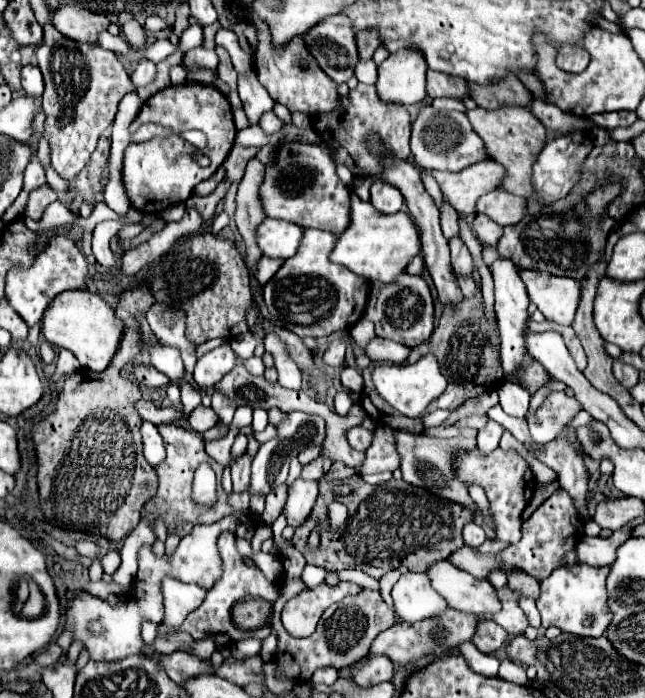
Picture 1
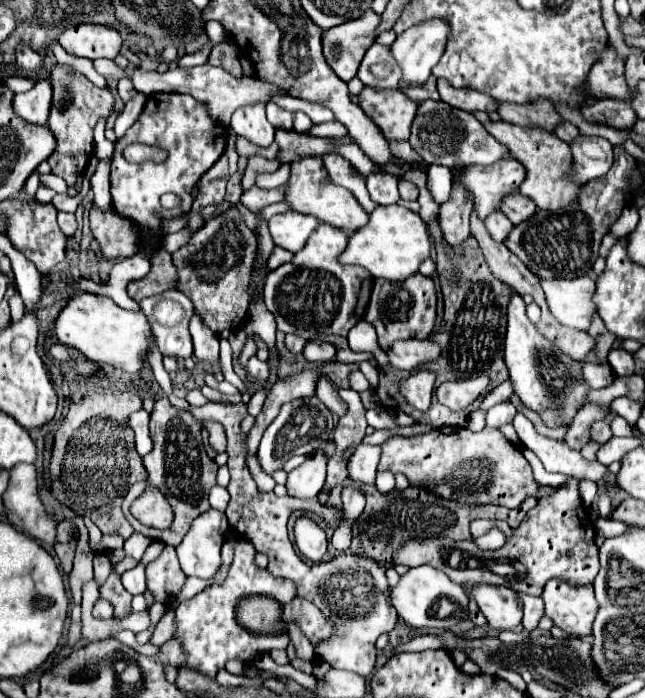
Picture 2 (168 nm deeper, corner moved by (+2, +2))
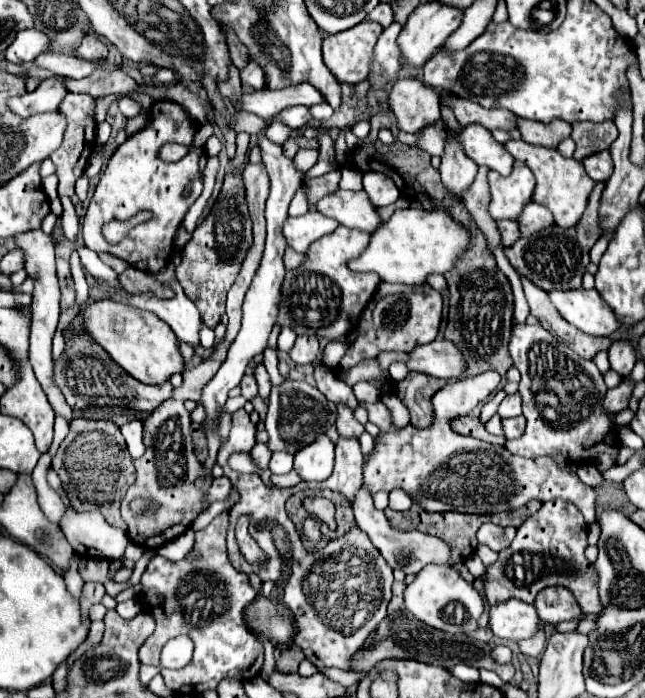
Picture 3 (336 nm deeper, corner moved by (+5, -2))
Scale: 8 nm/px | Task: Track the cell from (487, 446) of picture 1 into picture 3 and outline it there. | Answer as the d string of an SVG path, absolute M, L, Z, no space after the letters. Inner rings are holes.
M518 393L508 395L500 403L500 407L498 407L498 415L500 417L516 417L516 415L522 415L522 397Z

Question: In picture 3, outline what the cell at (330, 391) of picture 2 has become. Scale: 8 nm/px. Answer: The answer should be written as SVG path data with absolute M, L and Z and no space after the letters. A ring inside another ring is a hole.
M338 405L338 421L336 421L336 429L340 433L340 437L348 437L348 439L358 439L364 433L364 425L360 425L354 417L352 417L352 409Z

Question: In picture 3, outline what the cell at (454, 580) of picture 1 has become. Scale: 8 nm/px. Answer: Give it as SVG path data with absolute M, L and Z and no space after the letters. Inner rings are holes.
M518 599L498 603L490 609L490 629L500 639L510 639L516 643L530 639L538 631L540 623L542 621L536 607Z

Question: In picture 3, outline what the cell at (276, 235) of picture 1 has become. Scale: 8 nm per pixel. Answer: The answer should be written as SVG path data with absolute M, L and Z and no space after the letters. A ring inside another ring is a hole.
M308 211L300 217L286 219L284 237L292 249L296 249L298 253L306 253L316 239L334 233L338 225L340 223L334 223L334 219L324 217L320 211Z

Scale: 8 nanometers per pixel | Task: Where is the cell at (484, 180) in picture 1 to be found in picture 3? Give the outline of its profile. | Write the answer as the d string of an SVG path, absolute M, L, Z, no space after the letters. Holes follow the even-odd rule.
M516 161L514 169L508 177L498 175L496 171L488 173L490 181L490 215L498 219L518 219L522 215L522 207L532 201L534 193L534 175L526 167L526 163Z

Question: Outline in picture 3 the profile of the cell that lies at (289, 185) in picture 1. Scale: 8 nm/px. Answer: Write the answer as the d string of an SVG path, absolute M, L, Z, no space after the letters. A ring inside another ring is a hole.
M336 191L316 203L316 209L326 217L336 219L340 225L374 233L378 229L380 215L376 207L366 199L366 191Z

